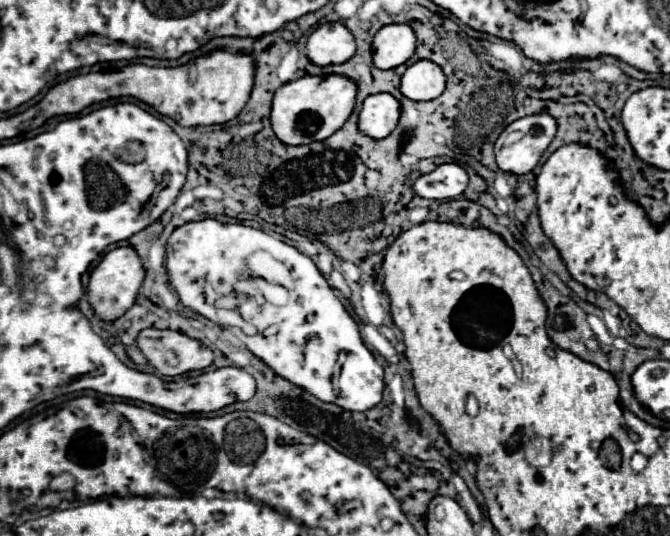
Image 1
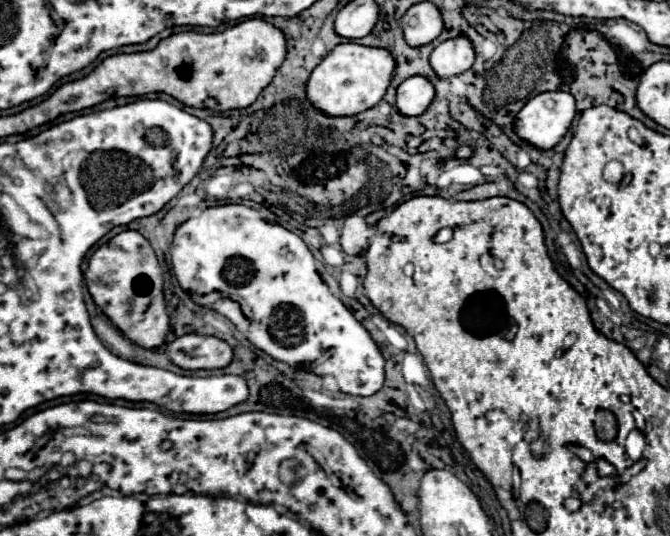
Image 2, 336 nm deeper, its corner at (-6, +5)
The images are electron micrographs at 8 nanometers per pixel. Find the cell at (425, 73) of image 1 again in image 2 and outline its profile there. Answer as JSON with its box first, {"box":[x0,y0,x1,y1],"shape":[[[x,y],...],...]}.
{"box":[431,33,475,77],"shape":[[[465,33],[439,43],[431,53],[431,67],[441,77],[453,77],[467,71],[475,63],[473,43]]]}

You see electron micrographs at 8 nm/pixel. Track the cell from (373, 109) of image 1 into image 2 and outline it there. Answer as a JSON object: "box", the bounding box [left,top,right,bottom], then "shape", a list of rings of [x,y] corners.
{"box":[397,75,433,115],"shape":[[[415,75],[397,87],[397,109],[401,115],[421,115],[427,111],[433,97],[433,83],[423,75]]]}

